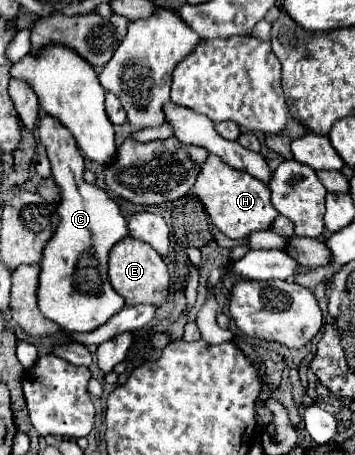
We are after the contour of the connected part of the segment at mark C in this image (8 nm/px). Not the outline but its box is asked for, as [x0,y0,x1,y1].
[37,115,127,331]

